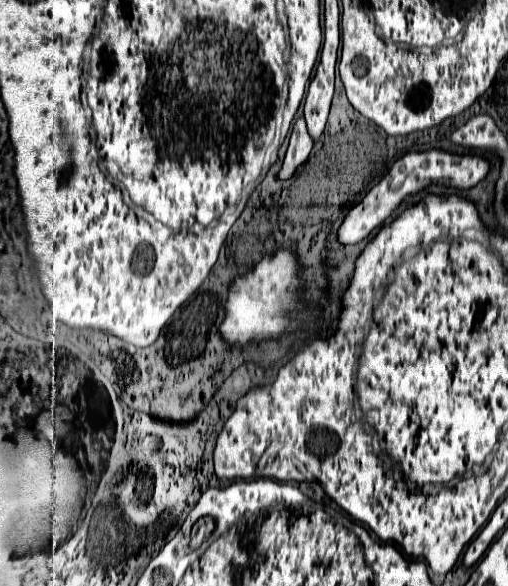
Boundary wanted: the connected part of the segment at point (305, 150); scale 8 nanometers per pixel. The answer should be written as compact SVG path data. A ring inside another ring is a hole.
M299 117L295 119L293 123L293 131L291 131L291 139L289 139L289 149L287 149L287 155L285 155L285 161L283 161L283 169L279 173L281 179L289 179L295 169L307 161L309 153L313 149L313 139L309 137L309 131L307 131L307 125L305 125L305 119Z

